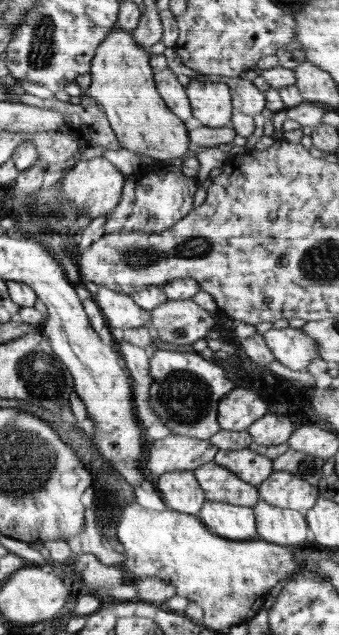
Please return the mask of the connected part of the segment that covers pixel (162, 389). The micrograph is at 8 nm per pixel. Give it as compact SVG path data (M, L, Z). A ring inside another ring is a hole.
M155 348L149 358L149 372L152 379L150 405L172 434L209 440L221 430L217 421L219 402L223 395L237 387L221 366L196 352L180 353Z

